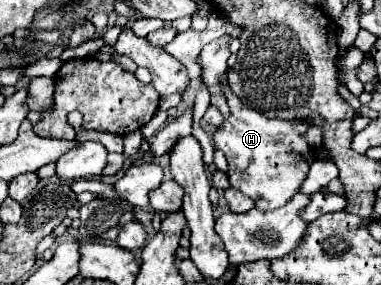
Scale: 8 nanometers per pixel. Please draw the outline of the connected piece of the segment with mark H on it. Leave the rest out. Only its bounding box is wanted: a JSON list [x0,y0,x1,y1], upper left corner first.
[213,75,317,211]

